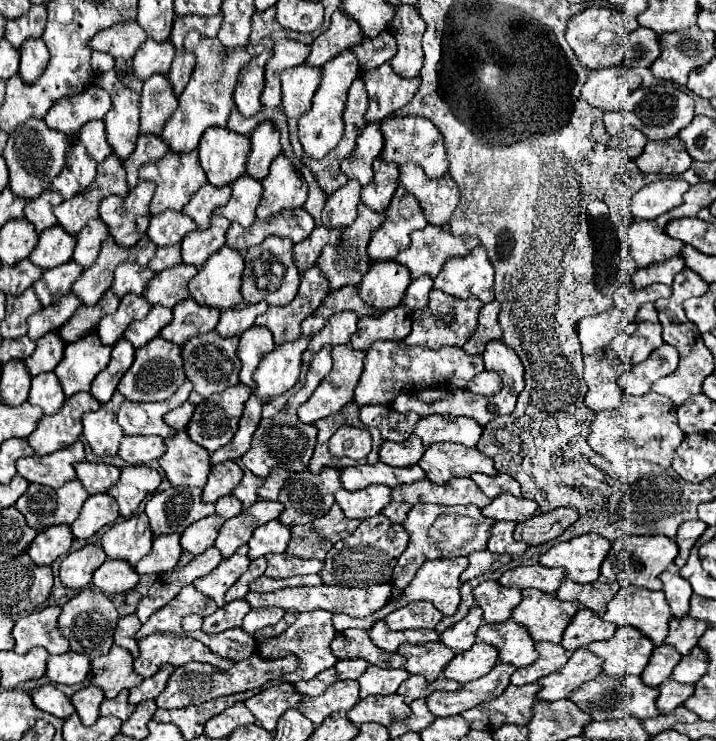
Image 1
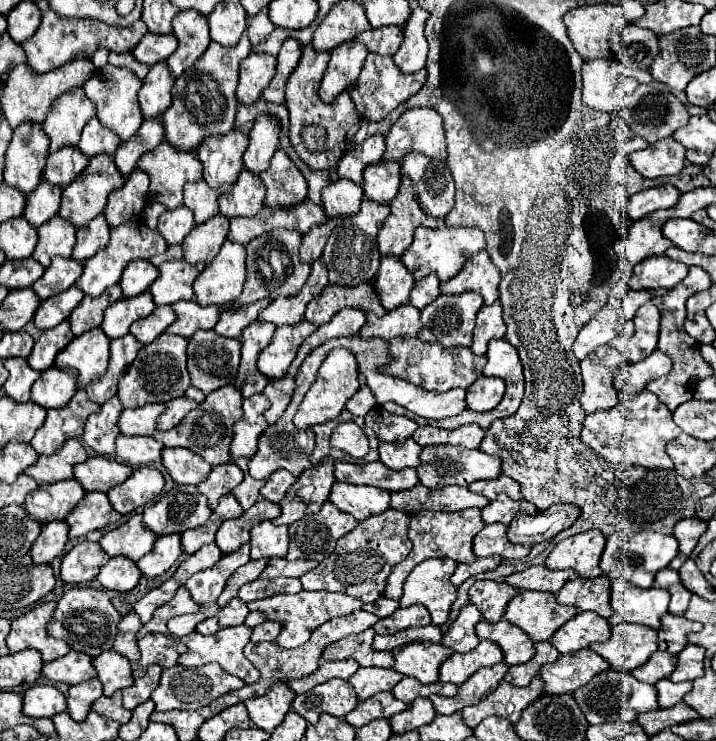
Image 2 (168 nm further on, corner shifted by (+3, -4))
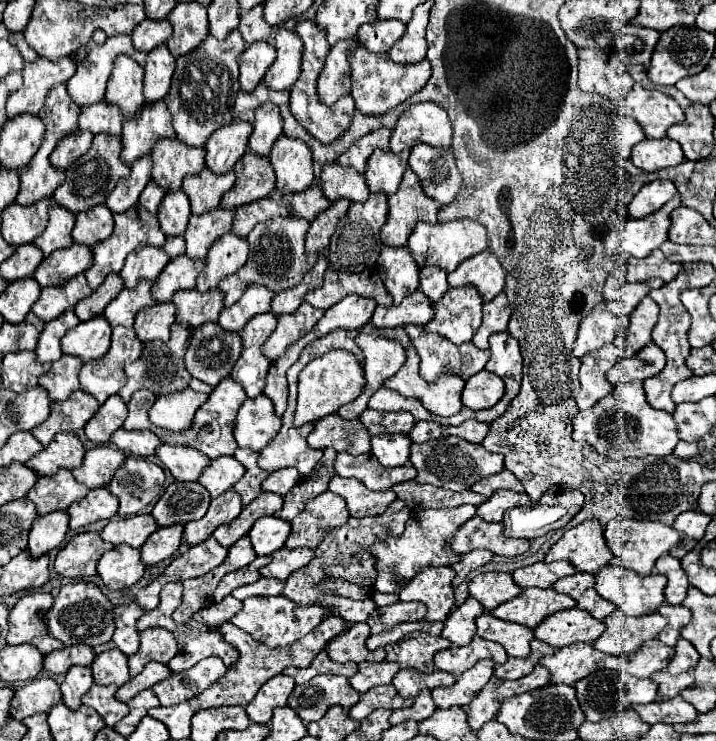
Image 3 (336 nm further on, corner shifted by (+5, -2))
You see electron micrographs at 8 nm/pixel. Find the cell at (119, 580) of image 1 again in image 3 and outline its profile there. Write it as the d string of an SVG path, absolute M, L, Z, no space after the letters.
M118 545L112 551L106 551L98 563L98 575L110 591L132 587L144 575L140 551L126 545Z

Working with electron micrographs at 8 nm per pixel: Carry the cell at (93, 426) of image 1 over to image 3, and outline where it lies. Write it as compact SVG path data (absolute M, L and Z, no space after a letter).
M112 395L86 423L84 433L94 445L104 445L110 441L112 433L122 427L124 419L126 419L126 403L118 395Z

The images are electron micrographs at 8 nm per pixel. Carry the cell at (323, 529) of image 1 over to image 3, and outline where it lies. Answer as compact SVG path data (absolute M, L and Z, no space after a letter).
M324 491L322 495L310 499L306 509L290 523L292 531L286 541L286 549L308 547L314 551L328 531L342 527L348 519L346 501L332 491Z

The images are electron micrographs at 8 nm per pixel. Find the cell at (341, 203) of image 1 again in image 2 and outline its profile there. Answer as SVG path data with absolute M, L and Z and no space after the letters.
M348 179L330 181L322 189L322 207L326 211L326 217L354 215L358 213L362 199L364 199L364 189Z

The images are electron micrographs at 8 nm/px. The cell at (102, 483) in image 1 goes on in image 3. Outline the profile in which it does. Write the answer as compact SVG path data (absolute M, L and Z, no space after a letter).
M108 445L94 447L94 449L86 451L82 467L74 469L72 475L80 483L86 483L88 489L106 487L110 483L110 479L114 477L116 469L122 467L124 461L126 461L126 455L118 449L112 449Z

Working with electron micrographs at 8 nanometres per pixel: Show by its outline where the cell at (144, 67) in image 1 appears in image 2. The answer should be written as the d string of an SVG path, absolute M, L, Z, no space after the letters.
M146 33L140 39L140 45L136 45L136 49L132 53L140 63L154 65L158 61L166 61L172 55L172 51L176 49L176 45L178 45L178 41L174 35Z

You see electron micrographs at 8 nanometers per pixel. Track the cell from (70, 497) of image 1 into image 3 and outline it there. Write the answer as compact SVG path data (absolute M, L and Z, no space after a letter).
M58 471L52 477L40 477L36 485L30 489L28 499L36 505L38 515L48 515L52 511L66 511L74 501L84 499L88 493L88 487L78 483L72 473Z

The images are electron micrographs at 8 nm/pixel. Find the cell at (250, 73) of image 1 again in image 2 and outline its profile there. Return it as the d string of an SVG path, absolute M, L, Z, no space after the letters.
M250 53L240 63L240 83L236 97L242 105L252 105L266 85L272 81L276 69L276 57L270 53Z

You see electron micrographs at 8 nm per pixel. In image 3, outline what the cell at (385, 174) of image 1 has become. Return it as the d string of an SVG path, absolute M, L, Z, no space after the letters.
M374 151L366 163L366 183L372 193L394 195L398 191L402 173L408 165L408 151L400 155L390 151Z

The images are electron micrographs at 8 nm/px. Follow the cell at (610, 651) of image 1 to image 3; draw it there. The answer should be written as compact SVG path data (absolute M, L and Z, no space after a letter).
M612 613L604 619L606 631L600 635L598 641L594 641L594 647L608 655L620 655L626 657L630 653L636 653L646 641L652 641L658 637L658 633L666 627L666 619L662 619L660 613L638 617L624 617L622 613Z

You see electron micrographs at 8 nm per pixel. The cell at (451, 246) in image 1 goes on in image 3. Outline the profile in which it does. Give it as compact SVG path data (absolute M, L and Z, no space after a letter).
M460 219L460 221L450 221L450 223L436 223L436 225L428 225L428 223L418 223L408 239L406 249L410 251L410 255L414 257L414 261L418 263L418 267L428 267L428 265L438 265L442 267L446 273L452 273L464 259L484 251L488 247L486 241L486 229L470 219Z

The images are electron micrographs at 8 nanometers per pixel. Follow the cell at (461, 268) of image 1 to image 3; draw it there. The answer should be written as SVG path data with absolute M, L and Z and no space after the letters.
M482 251L482 253L474 255L474 257L462 261L462 263L458 265L458 269L448 275L448 285L450 285L450 289L464 287L464 285L474 285L484 301L492 301L492 299L504 289L504 275L506 275L506 273L504 273L502 265L498 263L498 259L496 259L490 251Z

